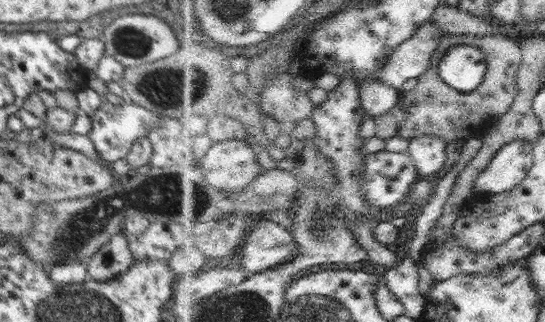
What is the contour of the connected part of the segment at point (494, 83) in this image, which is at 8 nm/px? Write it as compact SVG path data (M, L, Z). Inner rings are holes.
M454 34L444 36L440 48L436 50L428 72L419 78L416 88L410 92L402 93L400 102L394 110L383 114L377 120L376 136L384 141L404 136L408 139L420 138L432 134L444 138L448 144L458 140L483 137L488 131L508 114L517 101L521 92L519 89L519 73L524 61L522 44L512 40L508 35L486 34ZM458 44L470 44L480 48L486 53L489 60L489 69L486 79L475 91L465 93L457 92L448 84L439 72L439 64L446 51Z

